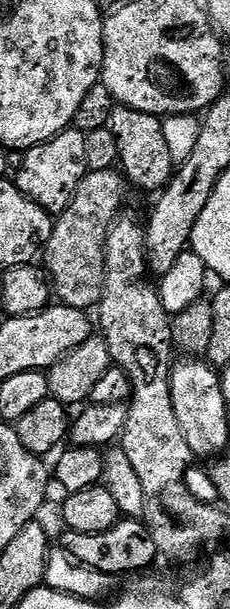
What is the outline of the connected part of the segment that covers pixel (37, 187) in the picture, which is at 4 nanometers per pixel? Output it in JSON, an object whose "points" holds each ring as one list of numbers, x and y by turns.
{"points":[[78,127,65,129,57,133,51,141,40,143,21,154,22,166,18,169,16,184,18,190,40,207,57,215,63,213,76,195,76,187,86,178,88,172,85,161,86,133]]}

